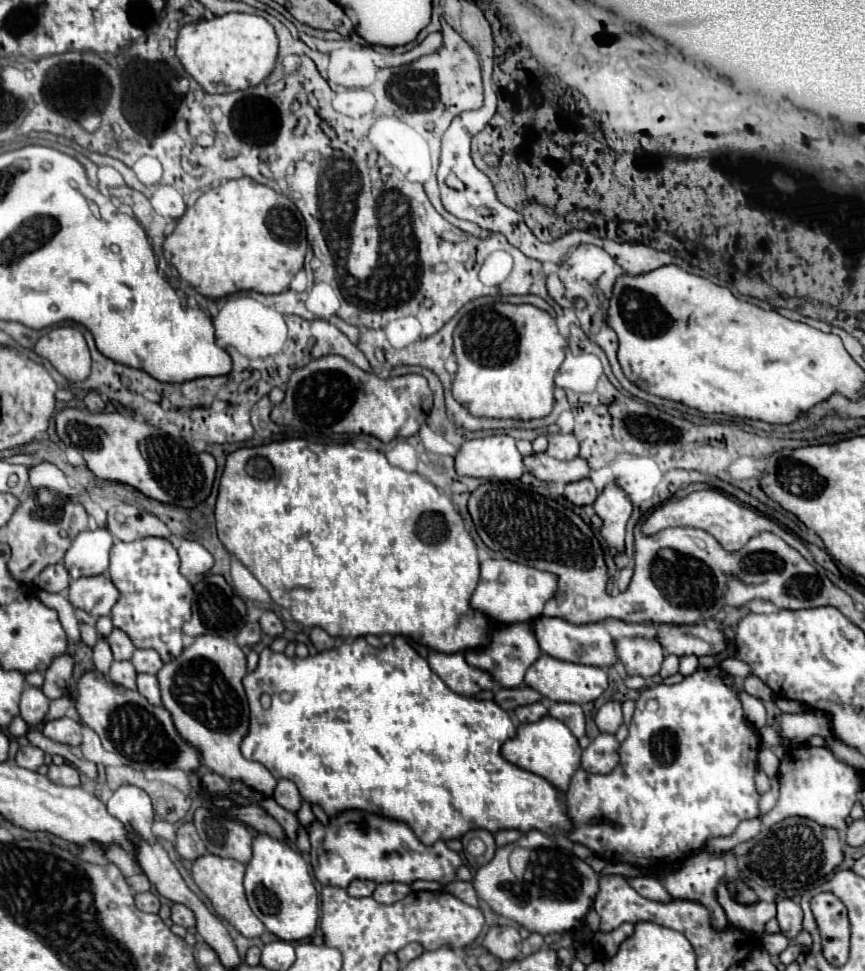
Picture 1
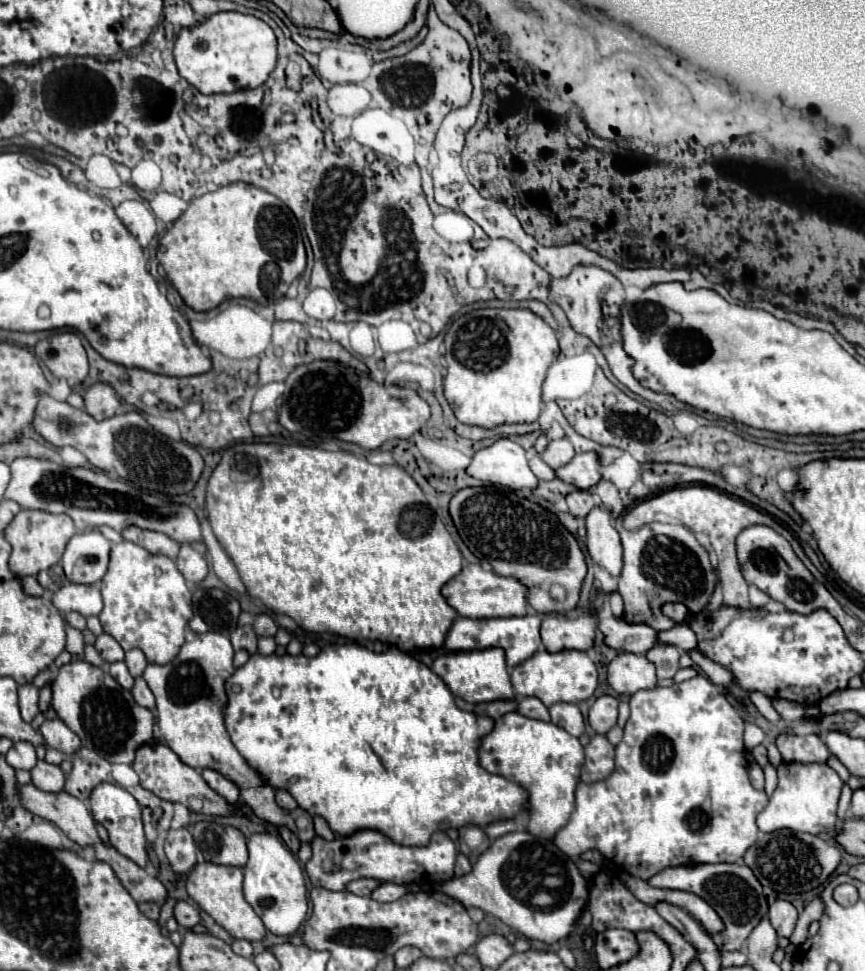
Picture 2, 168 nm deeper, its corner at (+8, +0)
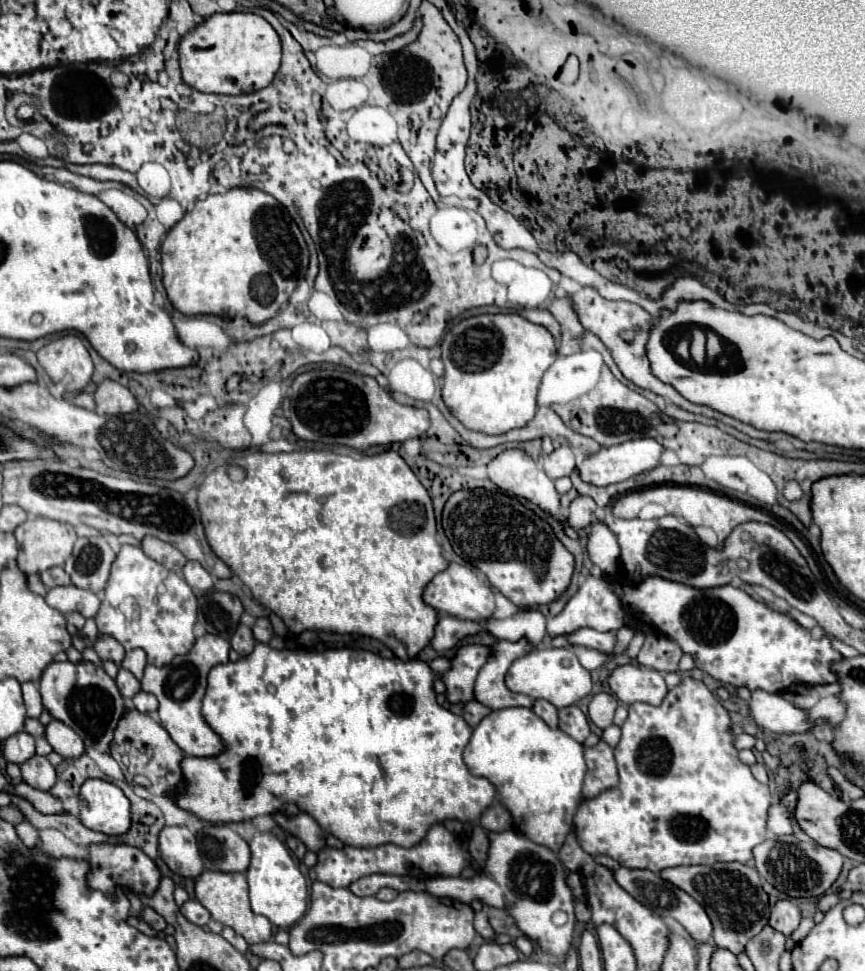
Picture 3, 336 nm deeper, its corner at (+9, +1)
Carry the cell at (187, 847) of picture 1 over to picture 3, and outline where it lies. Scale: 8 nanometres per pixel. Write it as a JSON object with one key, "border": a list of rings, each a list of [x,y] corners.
{"border":[[[163,827],[159,833],[159,853],[177,875],[195,879],[203,871],[195,835],[187,827]]]}

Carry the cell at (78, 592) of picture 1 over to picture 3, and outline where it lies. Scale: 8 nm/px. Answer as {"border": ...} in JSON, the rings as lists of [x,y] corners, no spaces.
{"border":[[[75,585],[49,589],[49,593],[45,595],[45,601],[61,613],[79,611],[83,617],[95,617],[99,611],[99,605],[101,605],[101,599],[97,593],[79,589]]]}

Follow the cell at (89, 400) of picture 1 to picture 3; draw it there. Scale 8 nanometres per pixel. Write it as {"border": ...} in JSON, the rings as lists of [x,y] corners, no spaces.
{"border":[[[105,379],[95,391],[95,413],[97,415],[125,415],[137,411],[137,401],[131,391],[117,381]]]}

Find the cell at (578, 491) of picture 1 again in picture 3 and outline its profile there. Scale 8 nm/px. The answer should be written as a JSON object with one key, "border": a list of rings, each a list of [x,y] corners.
{"border":[[[585,495],[575,497],[571,501],[569,509],[571,509],[571,513],[567,517],[567,523],[573,529],[585,529],[585,527],[589,527],[595,521],[595,509],[597,509],[597,505],[595,505],[595,501],[591,497],[585,497]]]}

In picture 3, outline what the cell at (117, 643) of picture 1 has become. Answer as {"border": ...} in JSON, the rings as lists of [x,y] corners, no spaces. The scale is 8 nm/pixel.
{"border":[[[99,635],[97,641],[95,641],[95,645],[93,645],[93,649],[97,651],[97,655],[99,655],[103,661],[109,659],[109,661],[113,661],[115,665],[121,665],[121,661],[125,659],[125,649],[123,649],[123,645],[121,645],[117,639],[109,637],[109,635]]]}

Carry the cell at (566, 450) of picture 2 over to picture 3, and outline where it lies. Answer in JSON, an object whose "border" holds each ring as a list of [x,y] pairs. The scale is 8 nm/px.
{"border":[[[569,443],[557,445],[553,449],[553,453],[549,453],[549,455],[543,457],[543,467],[545,467],[545,473],[551,479],[571,475],[571,471],[575,469],[575,455],[573,455],[571,445]]]}

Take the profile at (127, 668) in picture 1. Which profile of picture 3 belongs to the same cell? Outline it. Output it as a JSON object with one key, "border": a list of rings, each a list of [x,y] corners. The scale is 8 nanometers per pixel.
{"border":[[[119,667],[119,673],[117,673],[117,687],[121,689],[121,695],[127,699],[127,701],[131,701],[131,697],[141,689],[141,685],[139,685],[139,681],[133,677],[133,673],[131,671],[127,671],[127,669],[123,669],[123,667]]]}

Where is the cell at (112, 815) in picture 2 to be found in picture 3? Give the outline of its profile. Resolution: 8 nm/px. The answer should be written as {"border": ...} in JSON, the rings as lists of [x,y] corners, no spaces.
{"border":[[[89,779],[85,781],[85,785],[81,785],[79,801],[81,801],[79,819],[85,827],[105,835],[125,835],[131,829],[131,803],[115,783],[103,779]]]}

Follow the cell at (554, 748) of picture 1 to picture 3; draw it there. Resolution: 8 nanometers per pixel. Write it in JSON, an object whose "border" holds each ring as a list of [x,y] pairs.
{"border":[[[509,707],[509,709],[493,711],[489,717],[485,717],[485,721],[481,721],[481,725],[473,729],[471,741],[463,751],[463,759],[473,775],[481,775],[493,781],[519,833],[525,833],[531,841],[537,841],[539,845],[549,845],[549,849],[553,851],[561,849],[565,837],[571,831],[573,813],[577,811],[577,805],[581,801],[583,775],[587,771],[581,743],[577,743],[561,729],[551,729],[531,709]]]}

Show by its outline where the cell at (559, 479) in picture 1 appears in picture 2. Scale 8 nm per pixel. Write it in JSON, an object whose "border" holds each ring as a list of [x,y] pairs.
{"border":[[[596,452],[576,454],[566,466],[556,470],[556,476],[568,484],[574,484],[580,490],[590,490],[602,480],[600,458]]]}

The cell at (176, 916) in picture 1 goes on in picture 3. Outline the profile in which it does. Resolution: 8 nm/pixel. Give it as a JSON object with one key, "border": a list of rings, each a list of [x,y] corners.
{"border":[[[195,899],[185,901],[183,907],[181,907],[181,913],[183,913],[191,923],[195,923],[195,925],[205,925],[205,923],[211,919],[209,911],[207,911],[199,901],[195,901]]]}

